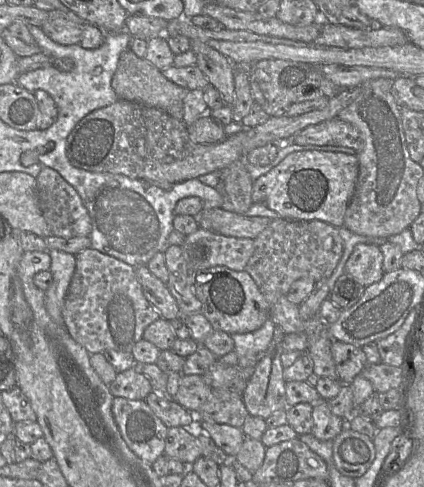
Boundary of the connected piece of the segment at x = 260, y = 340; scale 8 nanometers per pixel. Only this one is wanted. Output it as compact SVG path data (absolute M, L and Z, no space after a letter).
M268 318L261 328L256 331L231 334L234 350L219 359L223 364L241 367L256 367L258 361L265 356L275 332L274 322Z

